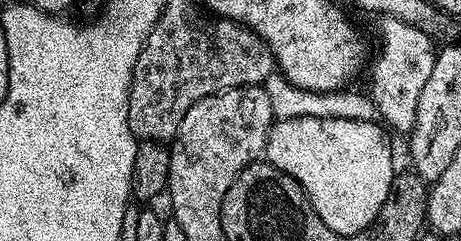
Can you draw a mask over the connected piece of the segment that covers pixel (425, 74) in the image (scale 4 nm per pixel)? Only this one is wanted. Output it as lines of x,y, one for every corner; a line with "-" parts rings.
394,17
383,18
379,22
380,25
380,50
375,50
374,60
370,65
370,73
372,69
372,89
370,96
377,105
379,116
382,118
383,124
389,130
411,134
412,128
416,123
418,115
418,101
422,95
422,89
426,87
426,81
430,79
430,73
434,71
434,63
436,62
436,54
438,45
435,45
433,34
427,33
424,29
418,29
414,25
408,25
405,21
399,21

